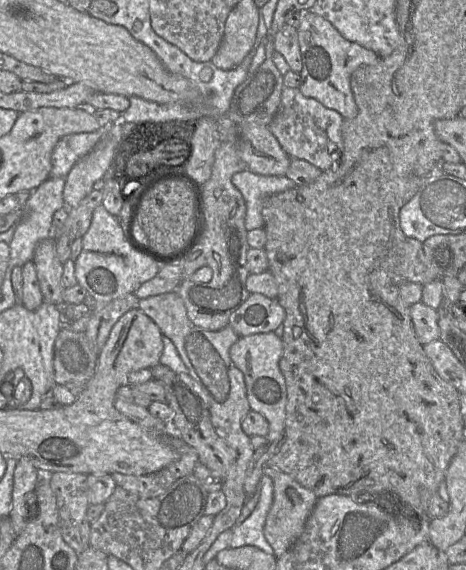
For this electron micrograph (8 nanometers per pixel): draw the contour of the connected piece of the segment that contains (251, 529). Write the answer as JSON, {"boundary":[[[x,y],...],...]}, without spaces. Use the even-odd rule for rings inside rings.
{"boundary":[[[263,475],[260,481],[261,493],[259,501],[249,517],[240,525],[234,526],[230,548],[255,546],[267,554],[274,554],[274,550],[264,536],[266,517],[273,503],[273,480]]]}

